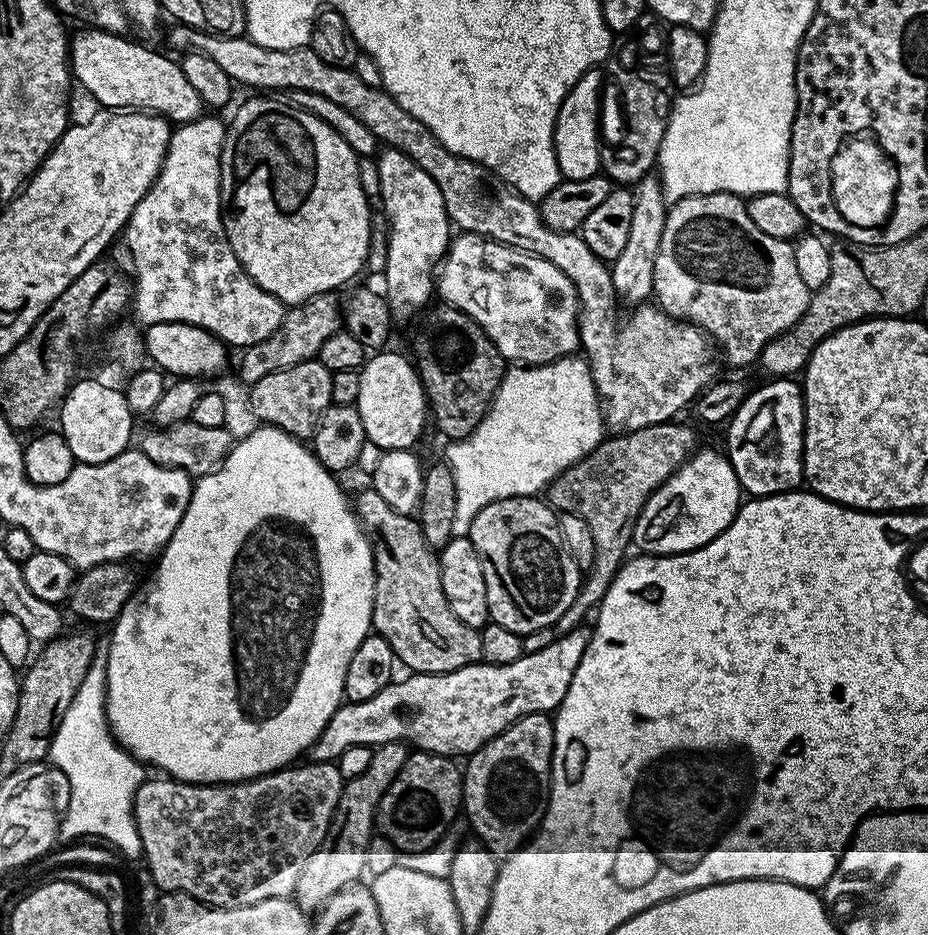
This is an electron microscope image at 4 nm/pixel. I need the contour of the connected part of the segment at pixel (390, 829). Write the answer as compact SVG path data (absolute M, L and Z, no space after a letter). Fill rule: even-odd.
M413 751L408 761L402 766L402 770L394 778L394 782L382 794L380 805L376 808L375 827L379 835L393 844L397 853L411 854L413 852L425 852L449 835L448 827L452 824L456 812L462 808L462 768L455 759L439 756L433 752Z

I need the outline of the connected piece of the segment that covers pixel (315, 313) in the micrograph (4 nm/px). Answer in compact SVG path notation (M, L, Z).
M332 294L315 296L301 304L293 304L285 311L282 322L270 338L243 349L240 360L240 376L245 380L245 385L251 386L258 382L258 378L266 378L274 370L286 370L290 366L298 366L303 360L314 360L319 357L326 338L330 334L341 331L342 304Z

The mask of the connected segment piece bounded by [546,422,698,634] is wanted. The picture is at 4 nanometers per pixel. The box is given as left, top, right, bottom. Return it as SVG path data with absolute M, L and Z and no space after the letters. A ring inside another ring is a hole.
M680 422L655 424L646 426L642 430L609 435L590 455L583 456L578 463L570 466L562 475L554 477L551 484L548 485L546 489L547 503L551 504L557 513L569 512L582 518L582 522L586 522L586 526L590 526L590 535L594 538L594 562L583 573L580 589L570 610L566 610L566 614L562 614L562 618L558 618L558 622L554 625L557 633L563 634L581 627L585 623L584 619L587 618L588 611L590 611L590 616L593 609L603 600L606 590L610 590L620 568L629 559L628 548L630 549L632 544L634 526L638 522L646 502L688 461L689 456L697 451L695 430L687 428L684 424L676 423Z

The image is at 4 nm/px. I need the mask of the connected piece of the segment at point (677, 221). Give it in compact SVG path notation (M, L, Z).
M715 192L714 194L698 194L687 196L675 201L669 207L666 226L662 230L662 246L658 246L658 258L654 258L654 286L652 287L654 300L664 311L669 312L675 320L683 320L685 324L692 324L702 329L704 335L714 341L715 347L724 351L724 356L732 364L753 364L760 359L760 351L774 338L778 338L794 322L802 318L802 314L808 305L810 289L806 282L798 275L798 265L794 262L794 247L789 241L770 238L770 234L762 234L758 226L750 219L747 203L733 192Z

